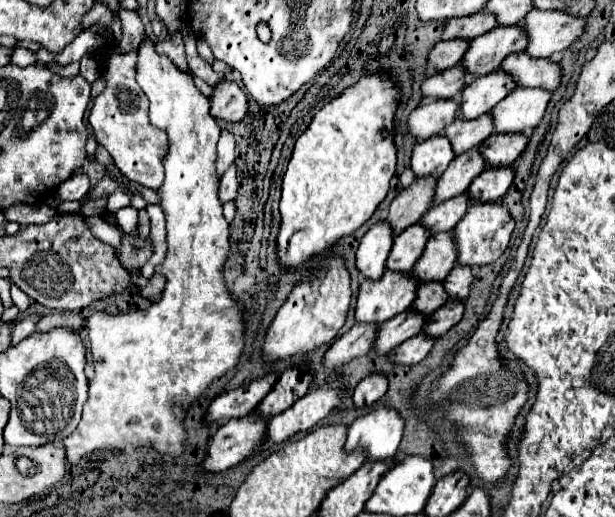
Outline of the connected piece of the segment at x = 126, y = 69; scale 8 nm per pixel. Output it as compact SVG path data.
M135 48L127 54L115 52L115 58L107 58L107 66L103 66L105 92L99 94L99 110L91 110L89 124L97 142L109 150L123 176L155 190L163 182L161 158L165 154L167 140L165 132L155 130L149 122L149 100L135 80L137 54L139 50Z

